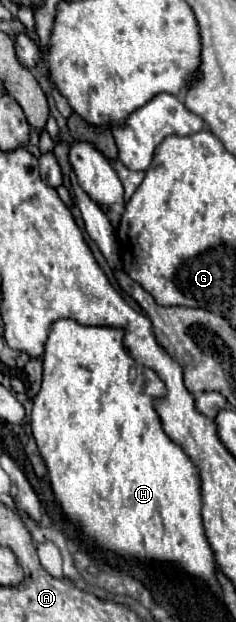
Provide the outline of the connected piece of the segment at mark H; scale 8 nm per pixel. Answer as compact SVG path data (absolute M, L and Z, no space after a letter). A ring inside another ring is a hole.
M55 320L51 324L51 332L49 338L45 342L45 354L43 354L43 384L41 390L37 392L37 396L33 398L33 412L31 412L31 428L33 428L33 436L37 440L37 446L41 450L41 456L47 464L49 470L49 480L55 492L55 498L59 500L61 508L65 510L65 514L87 534L89 540L95 540L101 548L113 550L129 560L167 560L167 562L175 562L177 566L181 566L185 572L201 578L201 580L209 580L215 570L217 564L213 560L213 552L211 546L205 538L203 532L203 524L201 524L201 494L199 494L199 476L197 476L197 468L193 468L193 462L185 456L185 452L181 448L177 448L177 444L173 444L173 440L169 440L169 436L163 430L161 418L155 410L155 402L159 400L159 396L165 396L165 384L159 378L159 374L151 368L143 368L141 364L137 364L131 354L125 350L125 330L123 328L113 328L113 326L83 326L75 320ZM131 368L135 368L135 380L129 378Z

